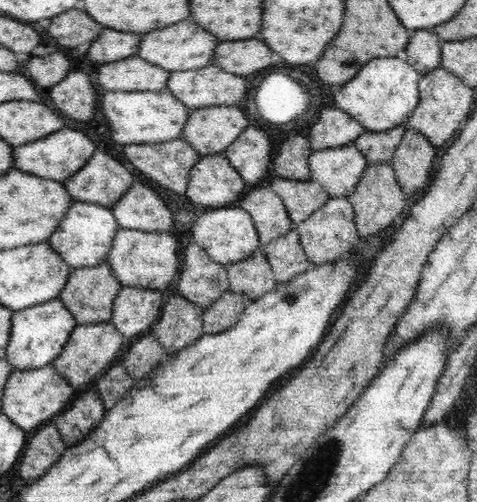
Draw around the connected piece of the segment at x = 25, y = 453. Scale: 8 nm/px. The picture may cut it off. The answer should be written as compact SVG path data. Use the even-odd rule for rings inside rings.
M50 422L40 426L27 438L21 453L21 464L18 467L23 479L37 479L47 473L53 463L57 463L66 449L58 427Z

